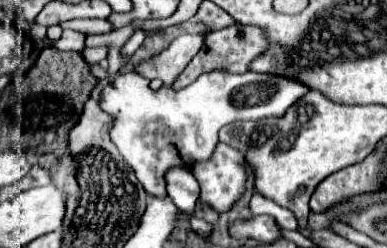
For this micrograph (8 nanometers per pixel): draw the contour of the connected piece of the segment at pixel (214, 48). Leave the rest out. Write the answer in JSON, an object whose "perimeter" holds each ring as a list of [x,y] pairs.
{"perimeter":[[[232,23],[224,29],[212,31],[204,37],[204,45],[202,49],[196,53],[196,57],[188,63],[188,67],[178,75],[178,79],[170,85],[172,89],[180,89],[190,85],[198,75],[212,71],[212,69],[224,69],[224,71],[238,71],[238,73],[246,73],[248,65],[260,57],[264,51],[268,49],[268,37],[264,37],[264,29],[256,27],[256,25],[242,25],[242,23]]]}

